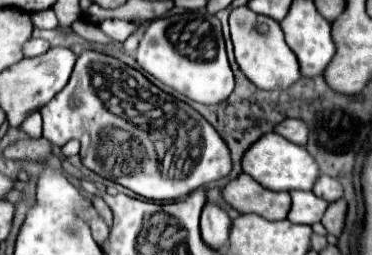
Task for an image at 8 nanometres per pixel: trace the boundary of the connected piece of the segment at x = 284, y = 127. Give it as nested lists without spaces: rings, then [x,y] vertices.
[[[285,119],[275,127],[275,131],[295,145],[307,145],[309,129],[301,119]]]

